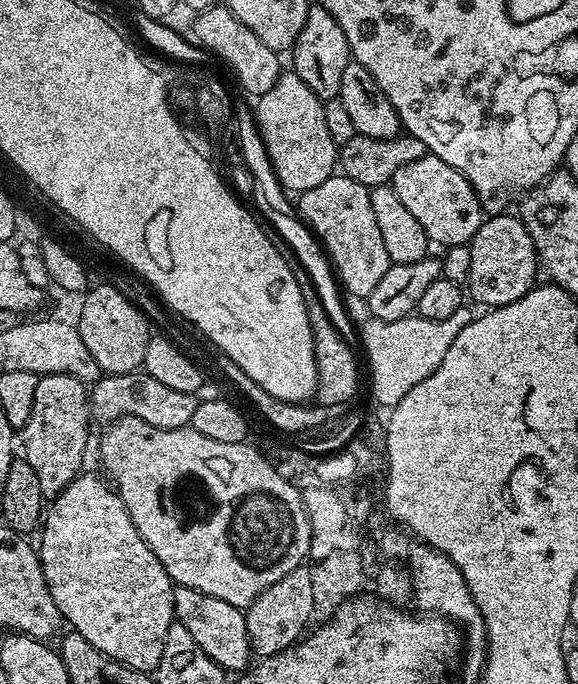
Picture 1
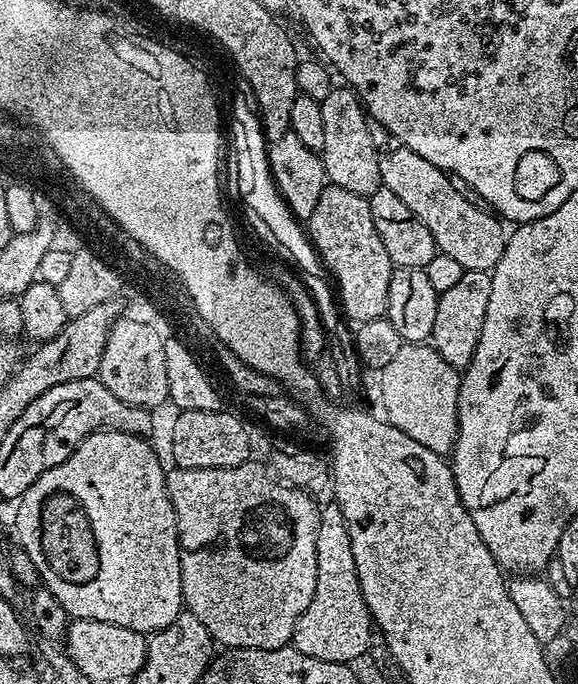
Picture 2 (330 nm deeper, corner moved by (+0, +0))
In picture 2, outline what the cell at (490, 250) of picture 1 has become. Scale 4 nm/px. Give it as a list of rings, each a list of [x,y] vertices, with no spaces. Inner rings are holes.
[[[464,272],[452,289],[439,293],[438,314],[434,314],[430,343],[454,369],[467,368],[474,358],[478,338],[482,338],[482,322],[486,322],[486,306],[490,306],[491,289],[491,272]]]

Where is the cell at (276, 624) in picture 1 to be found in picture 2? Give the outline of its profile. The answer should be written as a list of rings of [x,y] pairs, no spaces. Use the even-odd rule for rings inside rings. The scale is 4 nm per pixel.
[[[334,502],[320,508],[320,525],[316,539],[316,585],[310,606],[298,618],[294,626],[291,647],[310,654],[310,658],[322,658],[322,662],[348,664],[350,660],[369,651],[368,643],[374,633],[374,621],[368,611],[362,586],[358,582],[358,570],[354,566],[354,550],[350,542],[350,530],[342,510]]]

